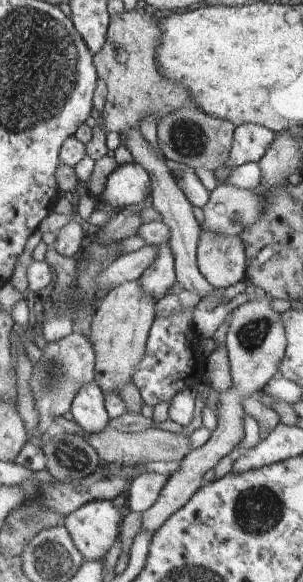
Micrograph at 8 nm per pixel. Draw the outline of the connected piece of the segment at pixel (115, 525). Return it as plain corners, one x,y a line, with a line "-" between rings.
109,500
89,502
66,516
65,525
73,536
78,550
86,561
103,560
114,542
121,536
121,526
126,509
118,509

